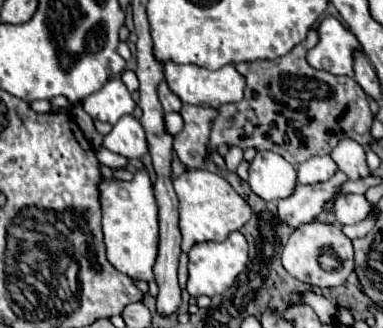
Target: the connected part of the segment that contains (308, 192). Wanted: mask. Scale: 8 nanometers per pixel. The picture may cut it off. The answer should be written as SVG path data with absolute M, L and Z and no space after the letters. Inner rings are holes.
M338 170L326 182L310 184L310 186L298 184L294 188L294 194L278 200L280 220L294 228L316 220L316 216L326 208L326 202L330 202L330 198L334 198L334 194L338 194L338 186L342 186L342 182L346 182L346 180L348 180L346 174L342 174Z

